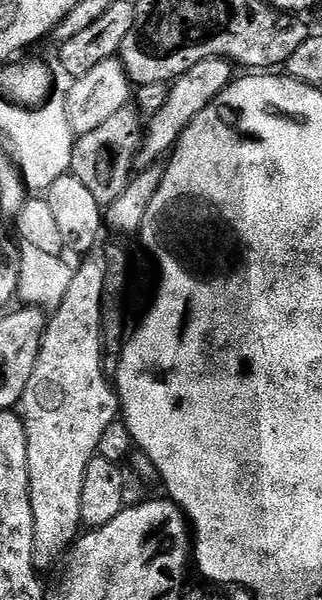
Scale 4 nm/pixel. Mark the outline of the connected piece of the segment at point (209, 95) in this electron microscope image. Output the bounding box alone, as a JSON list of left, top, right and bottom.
[137,59,233,168]

